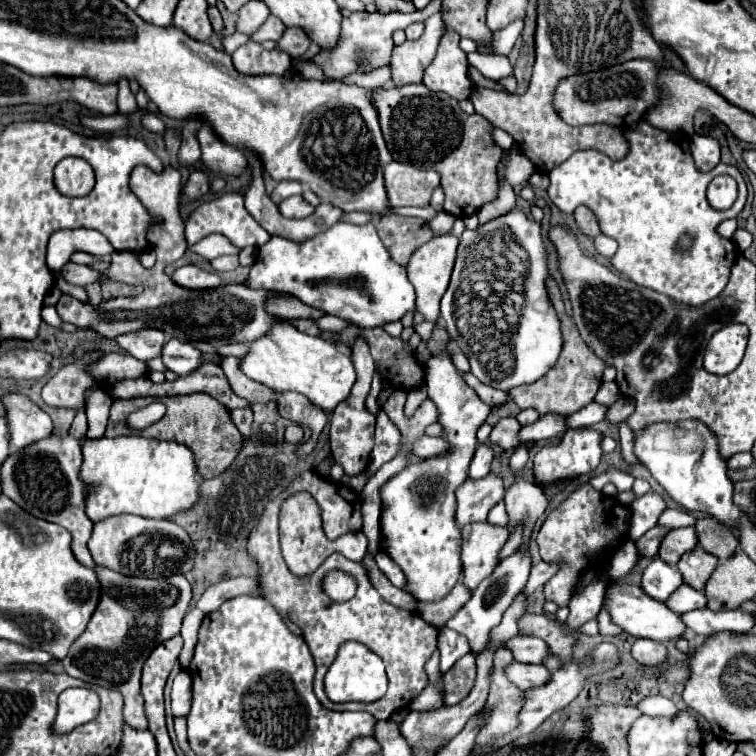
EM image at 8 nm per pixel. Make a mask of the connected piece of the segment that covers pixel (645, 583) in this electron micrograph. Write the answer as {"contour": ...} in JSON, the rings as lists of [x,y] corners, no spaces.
{"contour":[[[654,558],[644,570],[640,586],[650,598],[664,602],[682,582],[684,580],[676,566],[670,566],[666,562],[662,562],[660,558]]]}

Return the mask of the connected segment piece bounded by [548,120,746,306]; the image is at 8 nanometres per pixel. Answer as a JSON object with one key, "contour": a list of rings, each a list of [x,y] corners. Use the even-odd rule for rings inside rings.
{"contour":[[[638,120],[624,128],[624,138],[630,144],[622,160],[610,160],[596,150],[574,152],[566,162],[556,166],[550,176],[548,198],[566,214],[576,206],[588,206],[602,234],[618,242],[612,266],[626,274],[632,282],[652,288],[668,298],[702,306],[716,298],[728,284],[730,268],[736,262],[736,244],[722,238],[716,230],[726,218],[736,218],[746,204],[746,182],[738,168],[718,164],[710,172],[696,168],[690,152],[690,138],[682,132],[666,132]],[[718,174],[730,174],[738,182],[738,200],[726,212],[716,212],[708,206],[702,190]],[[690,234],[692,246],[678,250],[678,240]]]}

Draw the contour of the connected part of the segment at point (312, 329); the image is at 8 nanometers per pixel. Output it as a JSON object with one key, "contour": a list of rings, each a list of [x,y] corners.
{"contour":[[[298,318],[298,319],[291,319],[290,323],[295,328],[308,335],[320,336],[321,334],[321,330],[311,320]]]}

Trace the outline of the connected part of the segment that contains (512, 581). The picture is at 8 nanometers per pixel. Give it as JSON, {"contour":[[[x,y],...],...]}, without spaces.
{"contour":[[[512,554],[508,558],[504,558],[500,562],[500,566],[494,570],[492,578],[486,578],[478,588],[476,592],[472,594],[472,598],[456,612],[456,616],[452,616],[444,628],[450,628],[450,630],[456,630],[460,634],[464,634],[468,640],[470,640],[470,646],[472,646],[472,652],[478,654],[480,650],[484,650],[484,646],[488,644],[488,634],[490,630],[500,624],[500,618],[504,614],[504,610],[512,604],[512,600],[516,598],[516,594],[524,588],[524,584],[528,582],[528,576],[530,576],[530,554]]]}

